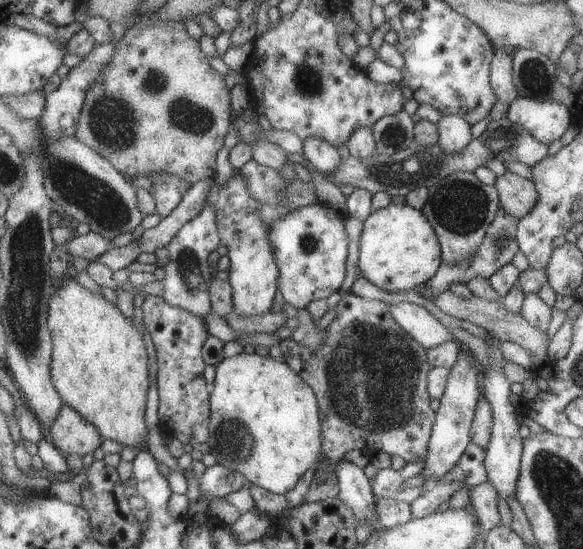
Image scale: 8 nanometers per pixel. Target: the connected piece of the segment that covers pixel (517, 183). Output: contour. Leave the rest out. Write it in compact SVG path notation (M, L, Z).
M506 170L494 179L492 185L497 190L499 206L517 219L523 217L536 202L537 192L531 179Z

